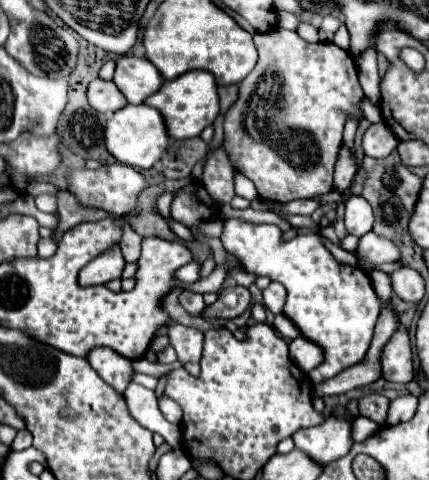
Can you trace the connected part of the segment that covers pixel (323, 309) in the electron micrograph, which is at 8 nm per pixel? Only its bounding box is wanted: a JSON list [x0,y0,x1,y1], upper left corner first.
[220,218,382,382]

